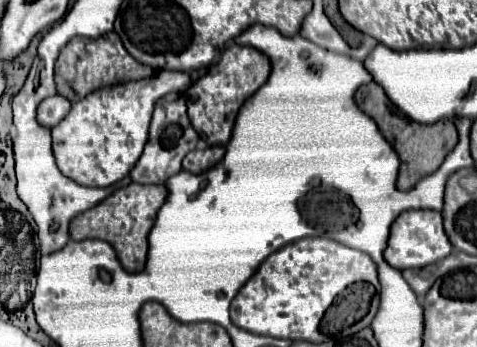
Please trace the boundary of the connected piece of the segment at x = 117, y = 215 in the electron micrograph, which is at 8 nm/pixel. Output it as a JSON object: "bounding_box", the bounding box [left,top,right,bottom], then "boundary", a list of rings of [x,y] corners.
{"bounding_box":[70,184,166,272],"boundary":[[[130,184],[114,194],[110,194],[106,200],[96,204],[94,208],[78,214],[70,222],[70,236],[74,240],[86,240],[86,238],[98,238],[114,246],[118,260],[128,272],[140,272],[146,264],[146,252],[148,252],[148,232],[156,220],[158,208],[166,200],[166,186],[142,186],[142,184]]]}

